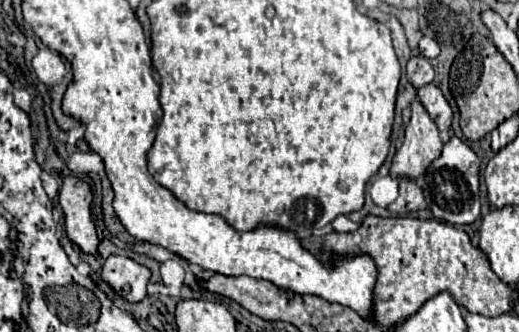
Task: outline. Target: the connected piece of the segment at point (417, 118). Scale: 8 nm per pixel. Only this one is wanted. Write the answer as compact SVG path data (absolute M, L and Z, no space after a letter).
M413 100L411 110L413 114L405 128L405 140L393 158L389 176L417 180L439 156L443 142L439 140L439 130L435 122L429 118L419 100Z

